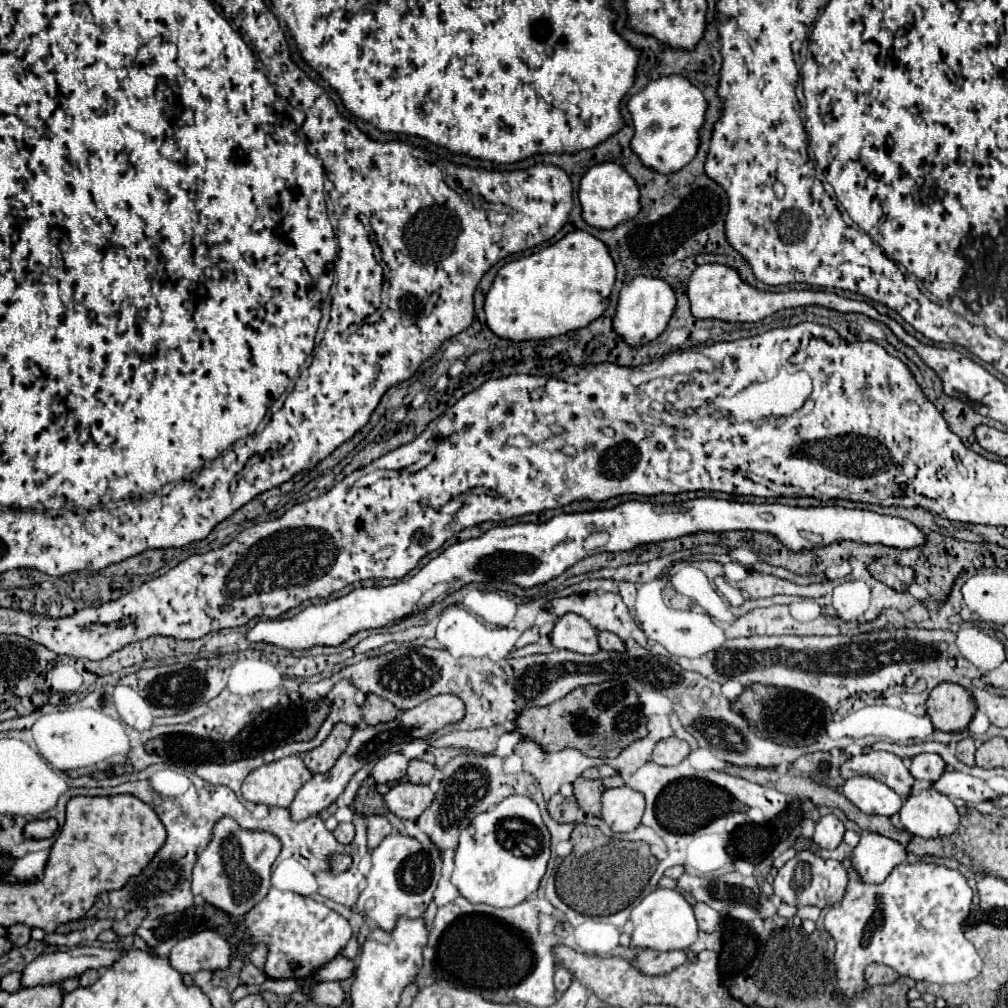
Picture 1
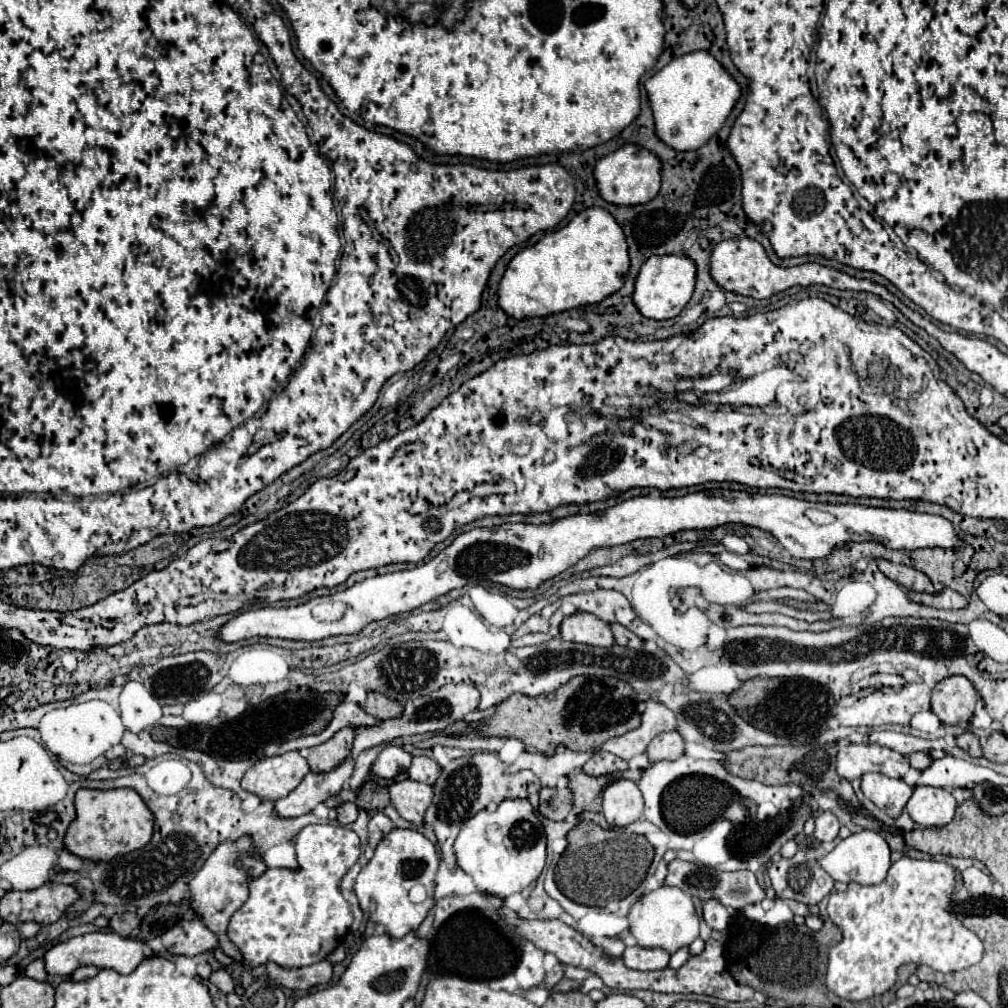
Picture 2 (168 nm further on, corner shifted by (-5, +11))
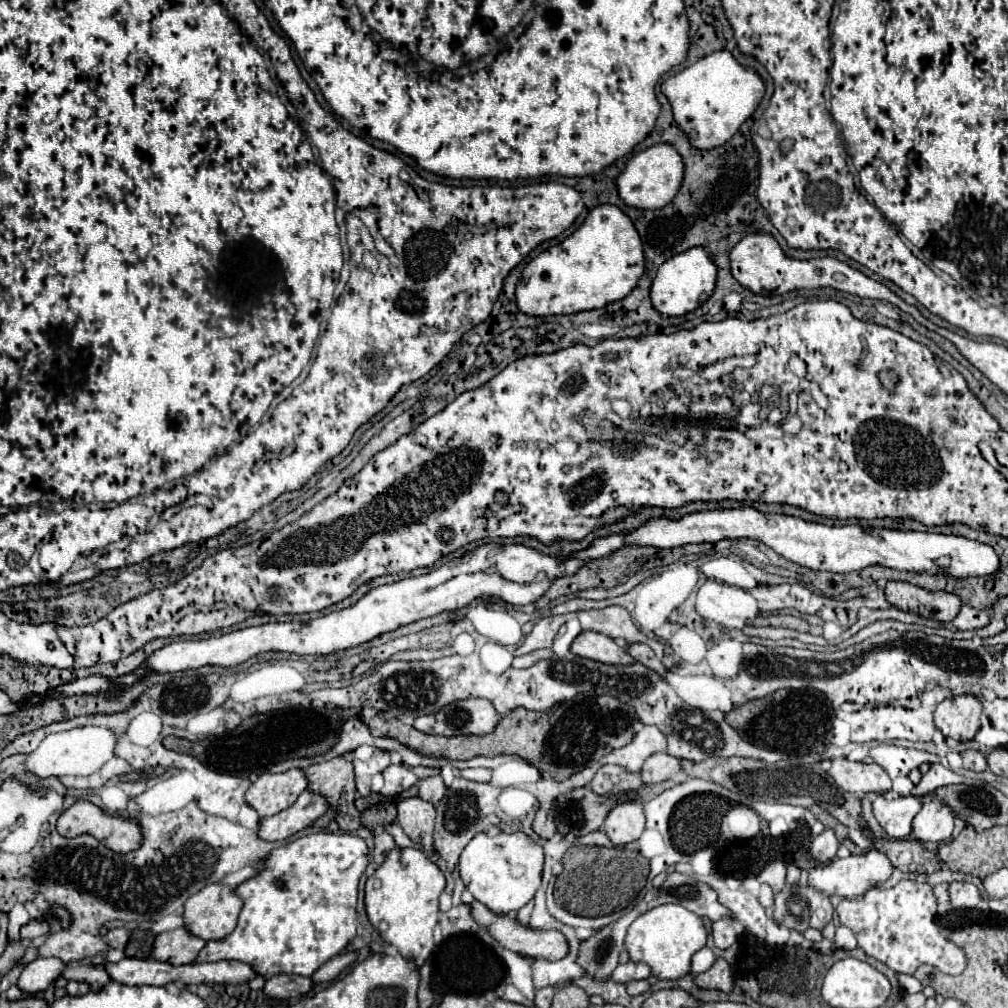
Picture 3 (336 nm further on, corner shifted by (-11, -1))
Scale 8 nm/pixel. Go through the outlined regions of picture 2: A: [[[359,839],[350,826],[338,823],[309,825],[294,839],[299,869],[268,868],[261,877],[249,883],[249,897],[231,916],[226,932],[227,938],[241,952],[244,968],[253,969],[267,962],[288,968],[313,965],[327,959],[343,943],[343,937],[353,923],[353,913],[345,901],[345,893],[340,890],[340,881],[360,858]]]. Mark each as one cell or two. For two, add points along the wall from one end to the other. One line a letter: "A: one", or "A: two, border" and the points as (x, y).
A: one

